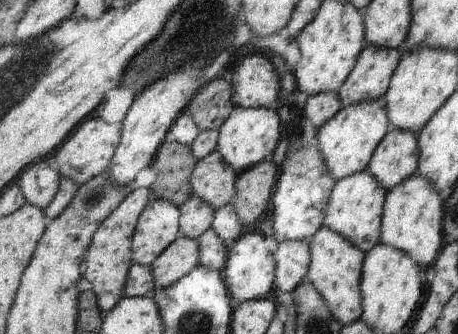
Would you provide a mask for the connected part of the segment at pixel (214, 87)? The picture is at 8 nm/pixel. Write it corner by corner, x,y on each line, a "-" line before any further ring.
220,77
208,80
198,88
186,111
202,131
220,129
234,110
232,95
232,83

